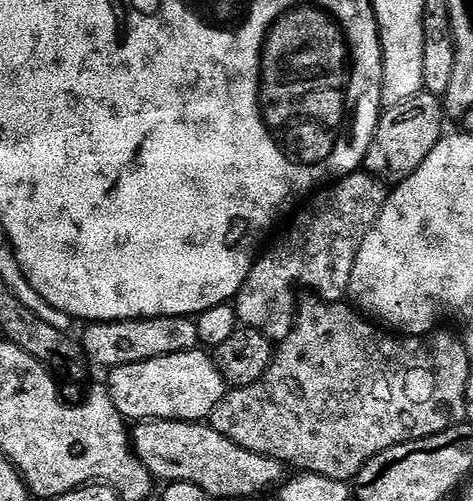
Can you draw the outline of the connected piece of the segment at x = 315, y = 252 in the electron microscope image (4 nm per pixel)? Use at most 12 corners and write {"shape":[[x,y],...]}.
{"shape":[[387,187],[321,190],[253,264],[235,300],[268,332],[293,287],[348,296]]}

